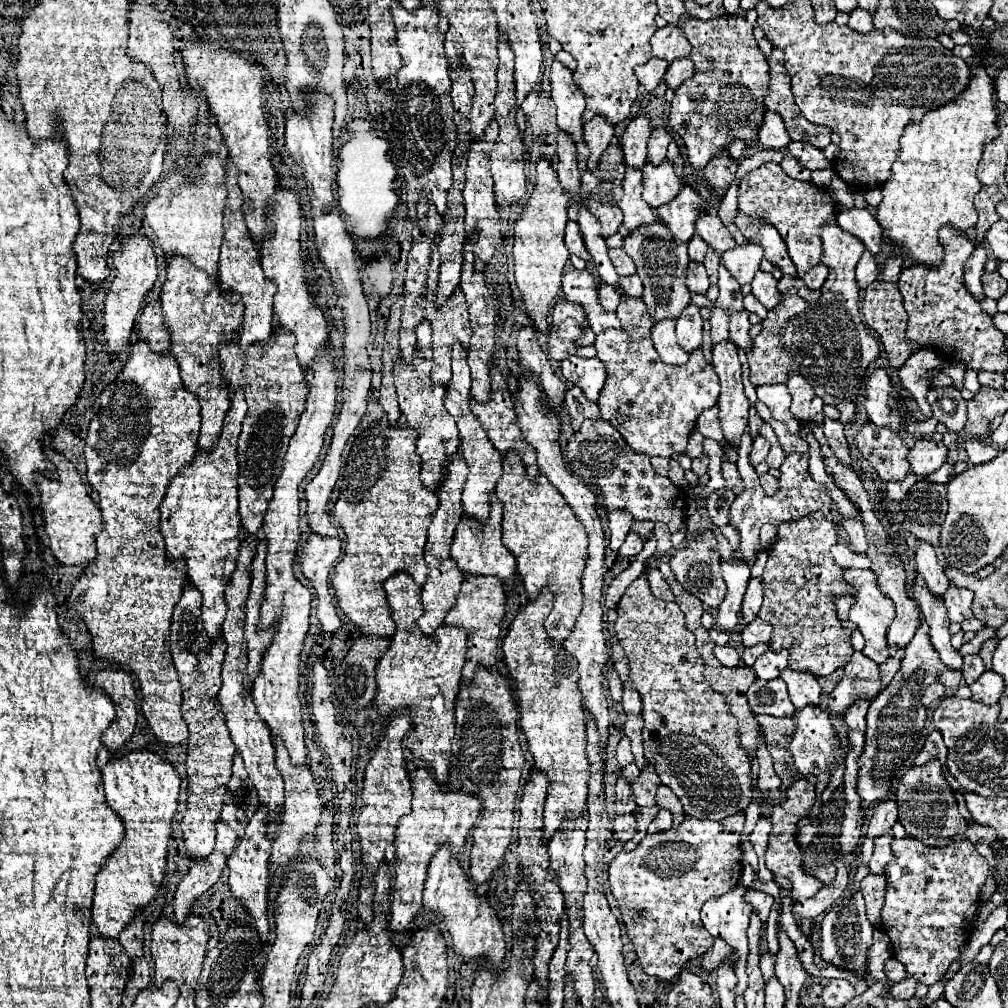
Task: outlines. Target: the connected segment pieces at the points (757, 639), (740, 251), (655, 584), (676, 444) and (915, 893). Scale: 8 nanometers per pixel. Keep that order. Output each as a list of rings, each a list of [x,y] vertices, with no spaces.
[[[757,617],[753,623],[749,623],[745,627],[745,631],[741,635],[743,635],[743,645],[745,647],[757,645],[757,643],[769,643],[769,639],[771,639],[771,625]]]
[[[737,245],[737,249],[723,253],[723,265],[737,279],[739,285],[751,283],[755,273],[759,271],[759,263],[763,259],[763,249],[759,245]]]
[[[647,567],[645,569],[645,577],[649,581],[649,587],[651,587],[651,593],[661,599],[661,601],[673,601],[673,593],[671,593],[671,587],[667,585],[667,581],[661,577],[659,569],[657,567]]]
[[[607,329],[597,335],[595,349],[607,367],[607,383],[597,403],[601,417],[625,437],[635,453],[649,457],[683,453],[697,417],[719,399],[717,375],[711,363],[705,361],[701,347],[691,353],[685,365],[667,365],[661,361],[649,337],[633,341],[621,329]]]
[[[913,837],[893,841],[893,863],[885,867],[887,895],[881,911],[883,929],[891,939],[893,955],[907,967],[907,973],[923,985],[937,983],[949,965],[957,959],[959,949],[967,943],[979,909],[979,889],[987,879],[987,859],[981,857],[973,843],[951,841],[945,847],[927,847]]]

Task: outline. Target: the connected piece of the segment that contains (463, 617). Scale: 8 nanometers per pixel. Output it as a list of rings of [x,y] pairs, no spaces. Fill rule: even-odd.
[[[463,575],[461,593],[457,595],[457,601],[453,609],[447,613],[445,623],[447,625],[463,625],[467,629],[467,657],[463,667],[463,681],[471,681],[473,673],[479,665],[495,665],[495,655],[499,646],[499,633],[501,633],[501,619],[505,613],[505,589],[503,581],[493,575]]]

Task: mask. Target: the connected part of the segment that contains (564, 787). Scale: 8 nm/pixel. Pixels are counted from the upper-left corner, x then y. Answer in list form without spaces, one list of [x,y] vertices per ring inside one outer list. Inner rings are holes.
[[[543,587],[535,601],[529,601],[511,621],[503,639],[505,663],[515,683],[515,697],[519,705],[519,721],[525,731],[529,751],[537,769],[549,773],[551,785],[545,801],[543,835],[549,837],[559,829],[565,817],[577,817],[585,811],[589,761],[585,753],[585,715],[581,707],[581,691],[577,687],[577,659],[571,657],[561,645],[553,645],[543,627],[553,607],[553,593]]]

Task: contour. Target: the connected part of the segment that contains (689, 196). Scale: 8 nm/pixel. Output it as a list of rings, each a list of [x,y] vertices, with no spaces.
[[[685,185],[673,201],[657,207],[657,213],[659,219],[663,219],[665,225],[671,229],[677,241],[689,243],[695,233],[695,221],[701,215],[701,203],[703,199],[689,185]]]

